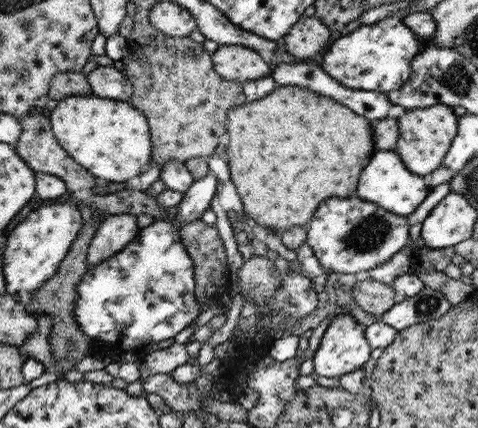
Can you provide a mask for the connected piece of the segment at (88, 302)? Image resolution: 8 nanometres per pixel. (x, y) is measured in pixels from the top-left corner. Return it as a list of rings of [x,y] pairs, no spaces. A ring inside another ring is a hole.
[[[213,173],[203,177],[183,194],[182,203],[178,206],[179,212],[173,216],[173,219],[157,219],[149,227],[140,229],[140,233],[125,246],[125,249],[99,264],[88,266],[76,290],[77,302],[74,309],[75,321],[83,334],[92,341],[95,339],[107,343],[117,341],[125,351],[131,351],[141,345],[155,345],[165,339],[171,339],[199,317],[201,311],[199,311],[199,302],[195,298],[197,285],[194,279],[193,260],[181,241],[179,228],[182,223],[198,220],[206,210],[210,209],[218,185],[218,179]]]

